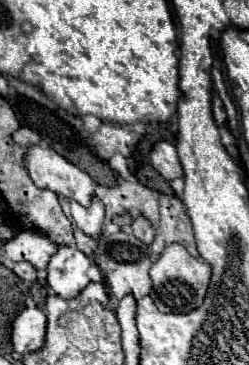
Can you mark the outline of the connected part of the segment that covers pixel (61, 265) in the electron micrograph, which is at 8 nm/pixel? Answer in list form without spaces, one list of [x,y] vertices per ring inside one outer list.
[[[61,247],[49,261],[49,287],[63,299],[75,297],[87,283],[87,269],[91,259],[75,247]]]

